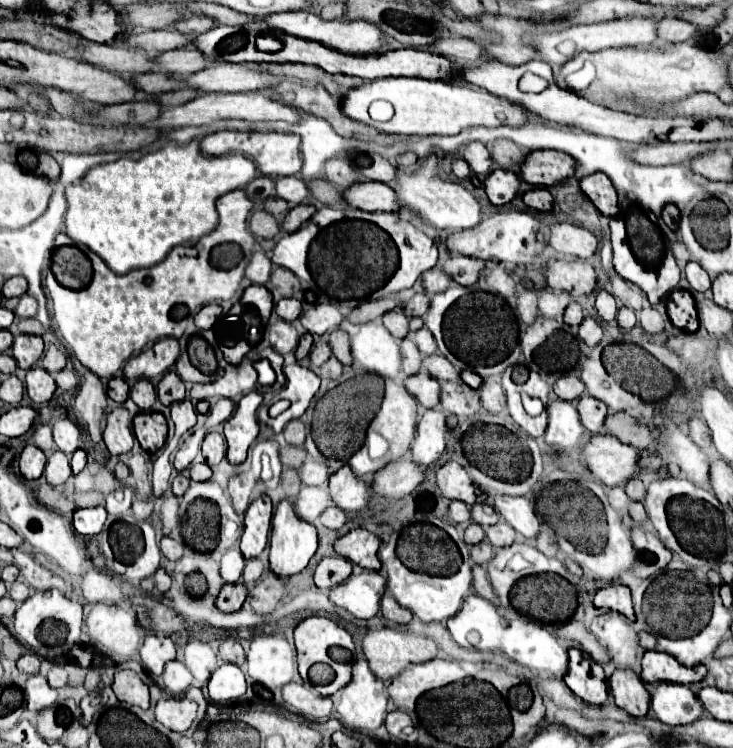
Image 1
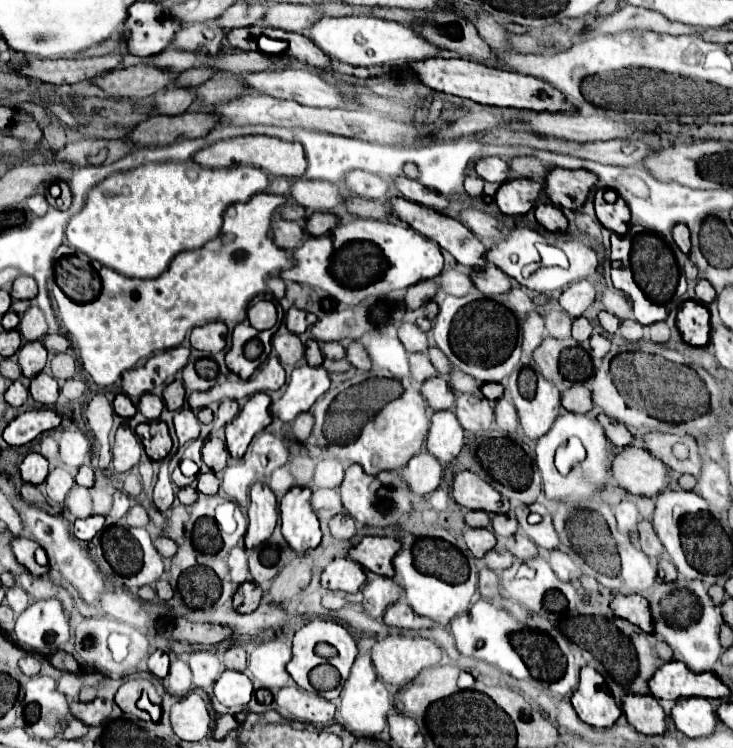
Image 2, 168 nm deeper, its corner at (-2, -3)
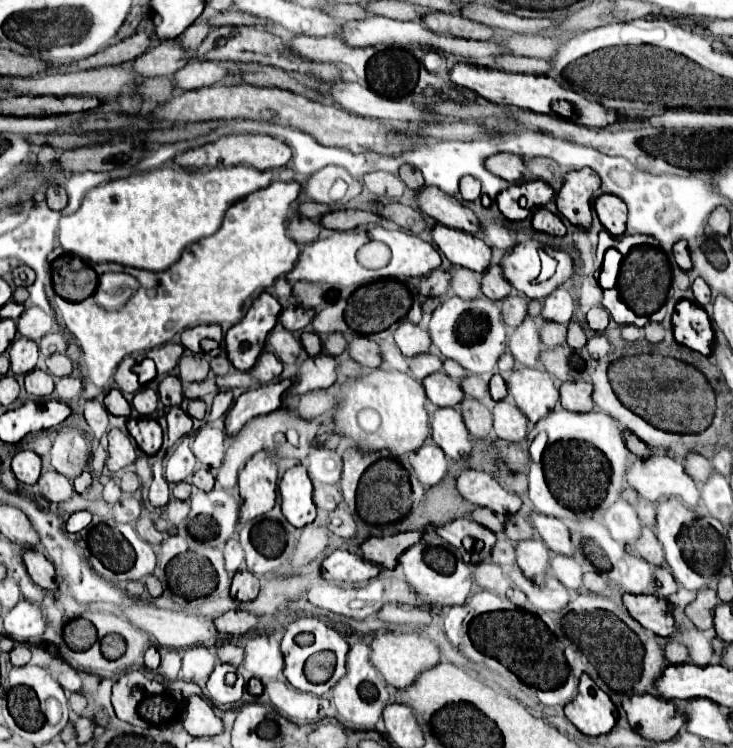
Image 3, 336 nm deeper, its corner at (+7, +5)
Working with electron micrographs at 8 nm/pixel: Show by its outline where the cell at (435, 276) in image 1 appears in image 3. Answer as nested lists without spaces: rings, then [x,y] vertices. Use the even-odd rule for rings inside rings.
[[[451,266],[447,270],[451,274],[451,292],[463,299],[474,299],[481,293],[481,276],[479,272],[471,272],[461,266]]]

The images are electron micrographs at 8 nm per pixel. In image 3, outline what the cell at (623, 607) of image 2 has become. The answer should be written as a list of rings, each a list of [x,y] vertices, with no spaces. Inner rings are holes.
[[[623,594],[623,606],[643,628],[659,636],[669,636],[673,632],[673,618],[667,614],[665,600],[653,594]]]

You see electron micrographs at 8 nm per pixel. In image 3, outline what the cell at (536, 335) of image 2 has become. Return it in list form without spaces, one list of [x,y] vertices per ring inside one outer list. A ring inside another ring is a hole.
[[[525,318],[509,338],[509,352],[513,358],[525,366],[535,366],[539,362],[541,338],[537,332],[537,322],[533,318]]]

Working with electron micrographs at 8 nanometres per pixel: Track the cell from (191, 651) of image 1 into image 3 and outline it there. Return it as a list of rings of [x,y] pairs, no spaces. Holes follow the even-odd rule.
[[[195,646],[183,652],[183,668],[181,668],[183,680],[195,682],[203,688],[213,668],[215,668],[215,654],[209,648]]]

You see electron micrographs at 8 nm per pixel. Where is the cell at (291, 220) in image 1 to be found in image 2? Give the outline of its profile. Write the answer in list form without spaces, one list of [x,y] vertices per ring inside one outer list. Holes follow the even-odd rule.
[[[312,214],[306,220],[306,230],[312,236],[322,236],[322,234],[330,232],[336,226],[338,226],[338,216],[336,214]]]

